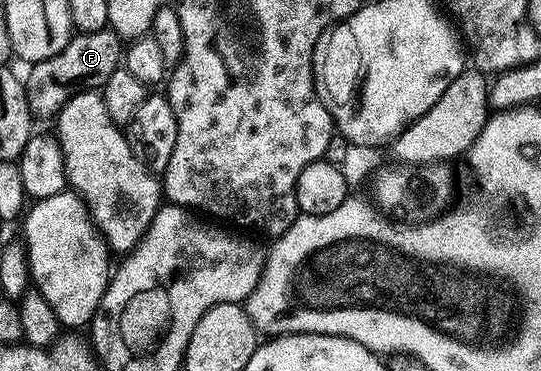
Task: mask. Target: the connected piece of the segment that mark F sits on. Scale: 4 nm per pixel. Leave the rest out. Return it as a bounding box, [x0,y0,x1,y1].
[25,27,125,118]

